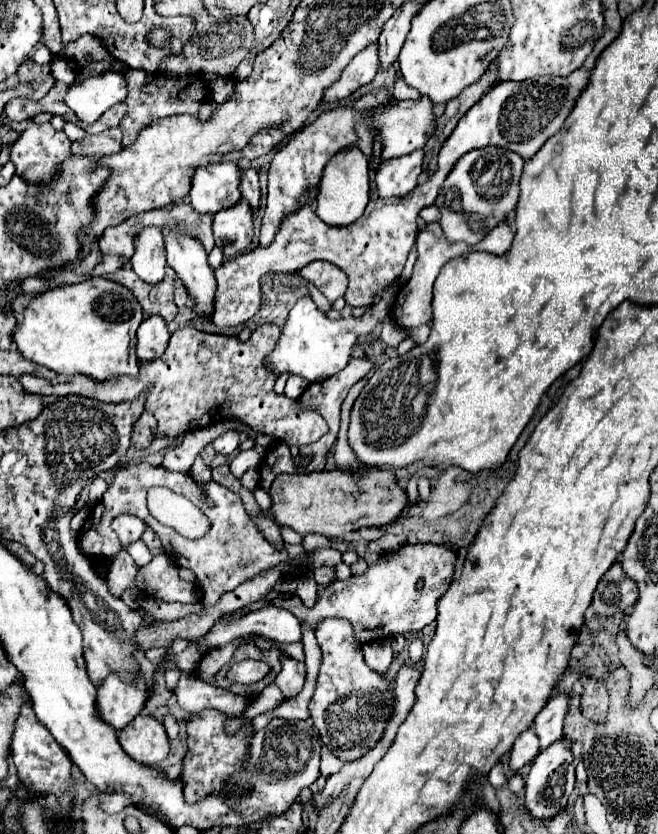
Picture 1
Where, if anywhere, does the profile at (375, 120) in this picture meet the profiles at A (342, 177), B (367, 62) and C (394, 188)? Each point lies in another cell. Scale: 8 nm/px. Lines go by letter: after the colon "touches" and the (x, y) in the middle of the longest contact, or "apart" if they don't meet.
A: touches (360, 151)
B: apart
C: touches (402, 155)

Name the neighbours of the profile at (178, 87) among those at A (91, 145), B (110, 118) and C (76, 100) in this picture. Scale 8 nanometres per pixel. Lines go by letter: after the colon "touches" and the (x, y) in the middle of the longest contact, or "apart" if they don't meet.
A: touches (121, 136)
B: touches (124, 113)
C: touches (126, 86)

